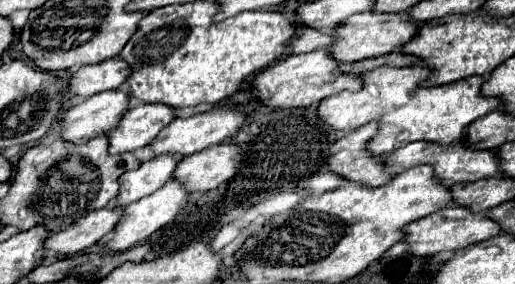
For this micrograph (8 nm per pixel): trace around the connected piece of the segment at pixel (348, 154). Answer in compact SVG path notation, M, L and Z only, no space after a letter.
M370 122L368 126L362 126L336 140L326 156L330 172L368 188L382 186L384 182L388 182L394 174L384 174L384 170L376 166L380 158L374 158L364 150L364 146L370 142L376 130L378 130L376 122Z

